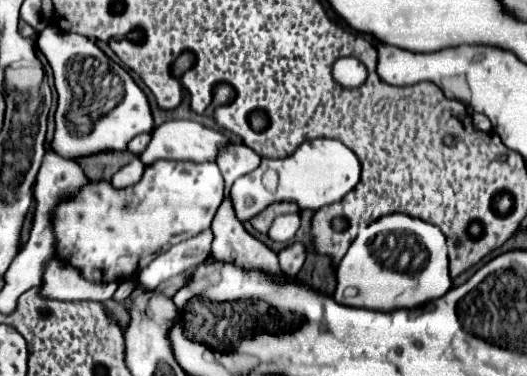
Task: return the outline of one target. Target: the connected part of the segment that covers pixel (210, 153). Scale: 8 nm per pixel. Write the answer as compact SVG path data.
M169 120L161 126L157 126L151 132L151 142L147 146L147 150L141 154L141 160L145 166L153 164L159 158L167 158L167 160L193 160L193 162L207 162L207 160L215 160L217 156L217 148L225 146L229 140L227 136L223 136L221 132L201 126L193 120Z

